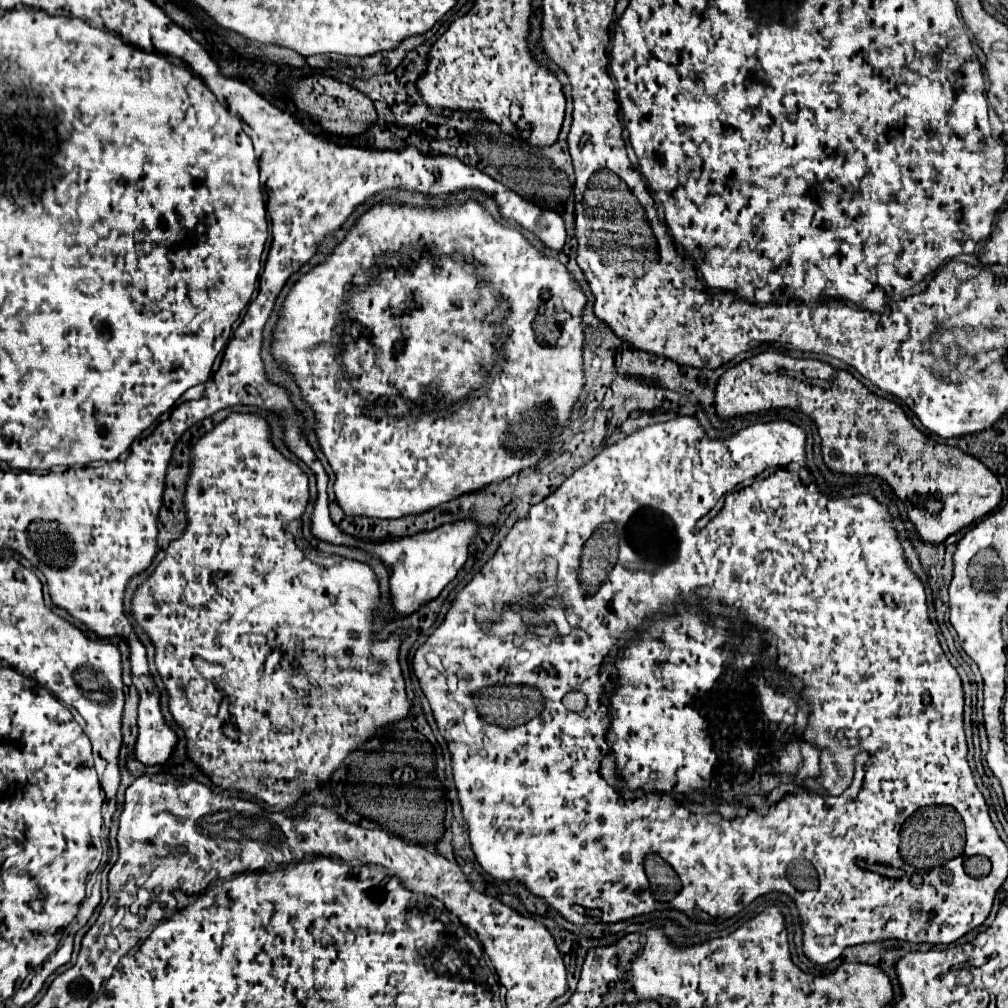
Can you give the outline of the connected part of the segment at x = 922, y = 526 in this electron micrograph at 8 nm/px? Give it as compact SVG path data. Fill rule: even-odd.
M763 352L725 370L723 376L717 380L715 410L717 410L717 416L723 420L741 416L741 414L775 410L775 408L791 408L811 416L821 436L823 462L833 474L841 474L841 476L871 474L885 480L893 488L897 498L905 504L907 518L911 518L911 522L915 524L919 538L929 540L931 546L941 544L947 536L995 512L1001 504L1001 496L1003 496L1001 484L987 466L983 466L977 458L961 452L959 448L951 448L923 436L895 402L875 396L847 370L835 370L829 364L811 360L811 358L797 360L777 352ZM929 500L941 504L941 510L937 516L927 512L925 504Z

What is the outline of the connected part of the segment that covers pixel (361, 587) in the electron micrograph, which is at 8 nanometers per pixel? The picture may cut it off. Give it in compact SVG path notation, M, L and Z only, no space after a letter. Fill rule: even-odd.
M251 412L229 414L229 418L215 424L213 430L203 434L191 446L189 454L191 454L191 466L189 466L189 478L187 478L185 496L183 496L187 526L185 526L183 534L169 544L165 558L159 562L159 566L153 570L153 574L143 584L137 586L133 600L131 600L131 616L149 634L149 638L155 646L155 666L159 668L161 680L163 680L167 696L169 696L169 712L171 712L175 724L183 730L183 734L187 738L189 758L199 766L199 770L205 772L205 776L209 776L209 780L215 786L219 786L223 790L243 792L255 800L269 804L269 806L289 808L289 806L295 806L305 794L319 790L325 784L325 780L331 780L331 776L339 770L341 762L351 752L355 752L361 744L375 738L379 730L383 730L389 724L397 724L397 722L403 722L405 718L409 718L411 704L409 704L407 694L405 694L405 680L403 680L403 672L401 672L401 664L399 664L399 648L401 648L401 642L407 638L407 630L399 628L397 632L387 636L387 640L375 640L373 614L375 614L377 606L381 604L381 590L379 590L377 576L367 562L343 558L343 562L339 566L323 568L321 564L311 562L307 552L295 544L295 538L287 532L287 524L291 520L299 520L303 516L307 504L309 504L309 478L295 462L287 460L273 446L271 428L263 416L251 414ZM267 630L277 632L277 648L283 650L283 660L281 660L281 666L275 674L273 673L279 665L282 654L280 650L272 651L267 644L267 639L275 638L275 634L267 634ZM297 646L303 646L303 656L299 660L297 672L291 674L289 664L291 664L291 658L295 656ZM219 664L224 666L224 673L216 683L227 696L219 694L213 680L207 680L216 679L217 672L220 671ZM221 696L227 702L227 714L223 714L223 716L219 714Z

